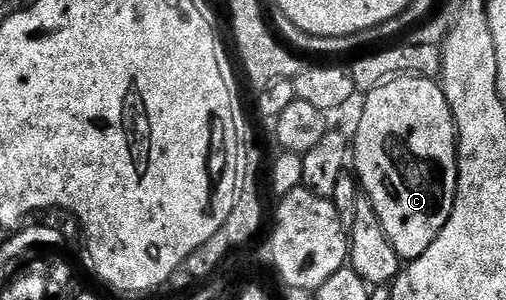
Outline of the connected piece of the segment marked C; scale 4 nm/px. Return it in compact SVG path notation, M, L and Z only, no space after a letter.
M399 75L396 79L389 79L387 83L382 83L376 89L365 92L364 99L366 99L366 104L363 105L362 116L358 119L358 132L352 135L352 171L364 192L365 198L369 199L372 209L376 209L376 217L380 217L380 225L384 225L384 233L388 233L388 241L392 241L392 249L396 249L396 253L403 261L409 261L420 257L420 253L424 253L424 249L428 249L428 245L432 245L432 241L436 241L436 237L440 237L440 229L444 229L444 225L448 225L448 217L454 208L454 198L458 188L458 134L452 117L452 109L448 109L448 97L444 97L441 82L433 79L422 79L419 75Z

